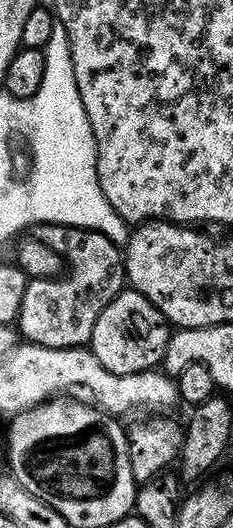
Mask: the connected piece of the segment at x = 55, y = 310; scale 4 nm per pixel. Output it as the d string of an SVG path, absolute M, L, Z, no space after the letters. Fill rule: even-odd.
M58 223L35 224L32 237L62 256L74 271L68 269L59 277L27 280L24 299L16 318L21 338L46 348L87 346L99 312L108 301L125 290L127 284L125 258L119 244L99 231Z

